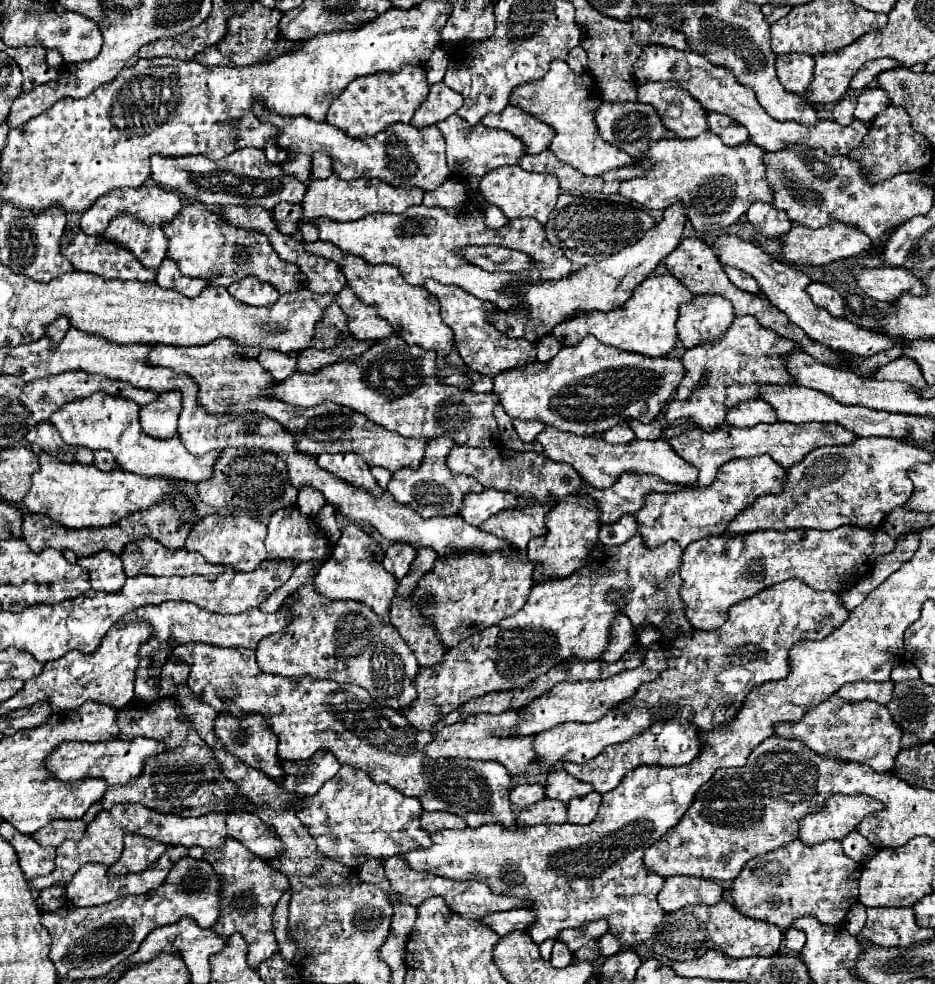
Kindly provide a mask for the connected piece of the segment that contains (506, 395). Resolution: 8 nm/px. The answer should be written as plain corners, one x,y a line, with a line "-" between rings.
585,336
573,346
565,346
551,362
531,362
521,370
505,370
493,376
495,394
511,418
541,420
557,430
577,436
605,432
619,422
637,418
651,422
673,398
683,364
677,358
649,358
601,346
597,338

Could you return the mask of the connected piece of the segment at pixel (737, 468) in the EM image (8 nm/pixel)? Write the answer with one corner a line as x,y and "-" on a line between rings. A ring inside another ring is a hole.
753,456
753,458
737,458
727,462
717,472
717,478
711,486
685,488
679,492
649,492
645,496
645,506
637,512
637,520
641,522
639,534
645,538
649,548
659,546
673,538
681,548
687,548
691,542
721,536
725,526
747,506
755,502
755,498
765,494
781,494
785,488
787,470
781,468
773,458

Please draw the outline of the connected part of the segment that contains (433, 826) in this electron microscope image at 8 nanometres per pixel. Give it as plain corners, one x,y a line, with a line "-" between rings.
423,812
421,814
421,822
425,826
425,830
429,832
437,832
443,828
465,828
465,820
461,820
459,816
451,814
451,812

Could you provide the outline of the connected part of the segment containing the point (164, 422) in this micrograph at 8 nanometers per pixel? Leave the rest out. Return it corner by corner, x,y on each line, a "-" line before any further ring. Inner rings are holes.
171,390
159,394
151,404
141,406
141,428
153,438
177,436
177,420
181,414
181,392

